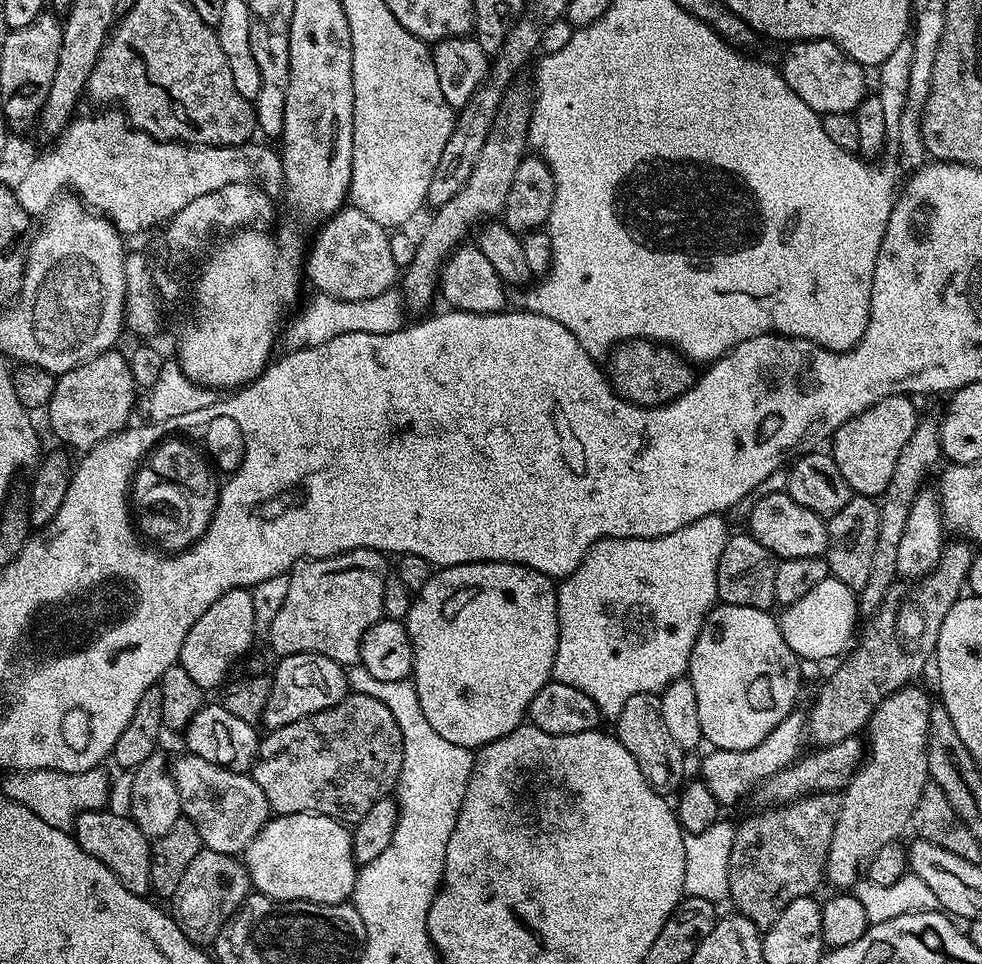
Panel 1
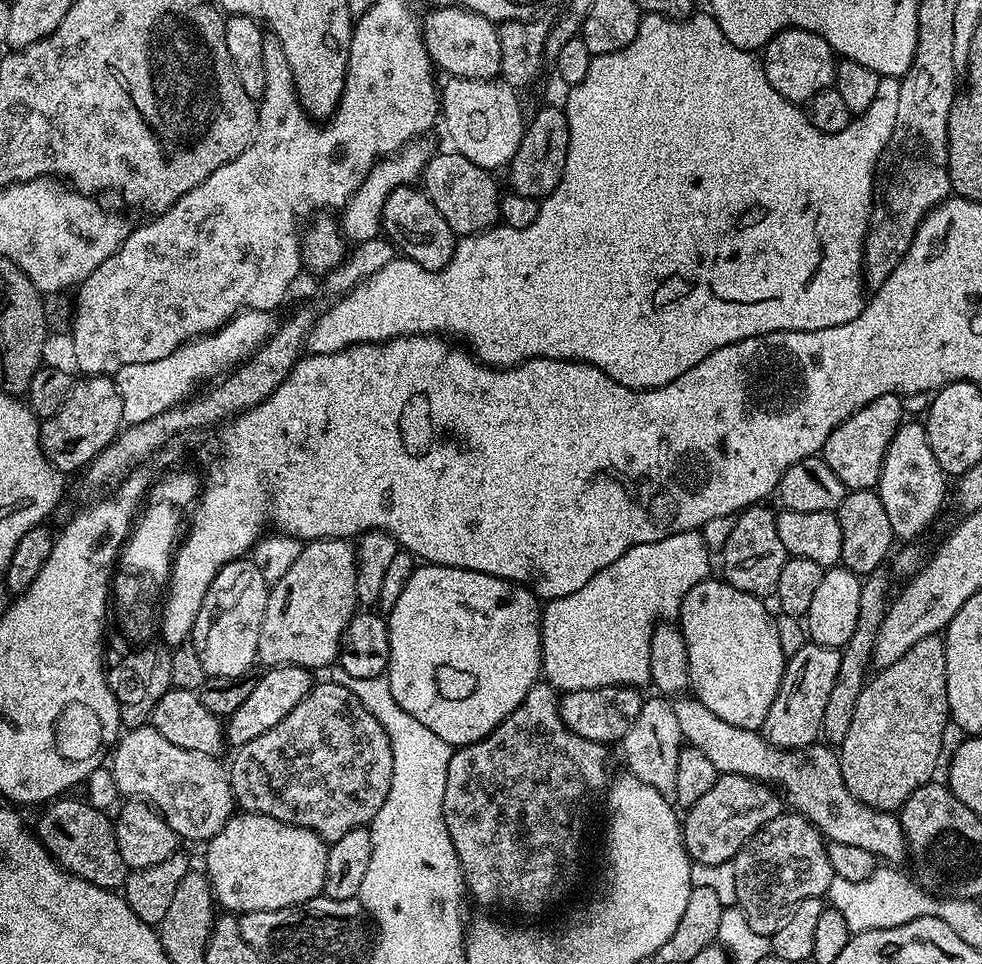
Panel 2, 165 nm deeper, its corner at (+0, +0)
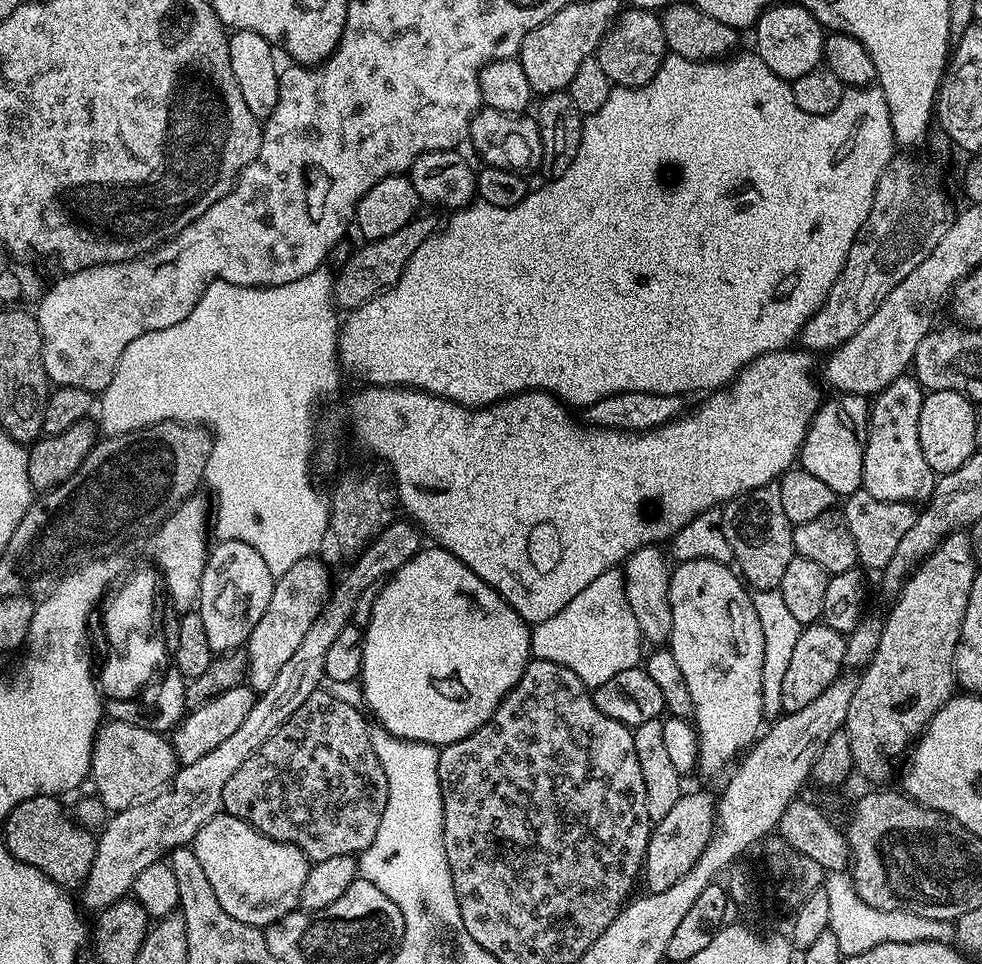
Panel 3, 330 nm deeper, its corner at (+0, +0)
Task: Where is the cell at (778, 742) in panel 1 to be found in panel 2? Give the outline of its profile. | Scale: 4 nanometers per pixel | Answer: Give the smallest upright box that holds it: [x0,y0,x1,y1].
[762,642,840,748]

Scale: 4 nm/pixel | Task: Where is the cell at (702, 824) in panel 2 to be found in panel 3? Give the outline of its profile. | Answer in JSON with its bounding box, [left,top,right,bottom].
[642,791,717,893]

